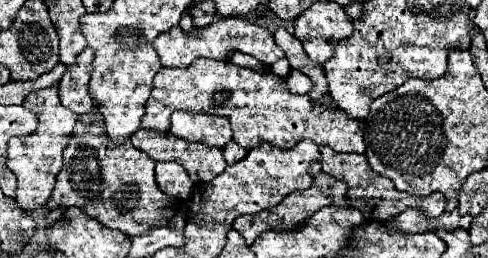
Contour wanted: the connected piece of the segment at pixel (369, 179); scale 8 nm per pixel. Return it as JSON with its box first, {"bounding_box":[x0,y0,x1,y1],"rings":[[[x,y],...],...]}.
{"bounding_box":[319,145,445,221],"rings":[[[319,145],[319,153],[321,153],[321,163],[323,163],[323,171],[331,177],[337,177],[341,181],[347,183],[347,197],[351,199],[351,207],[361,209],[363,213],[367,213],[365,217],[371,221],[385,221],[391,219],[395,215],[399,215],[401,211],[409,209],[409,207],[419,207],[427,213],[427,217],[439,217],[445,211],[445,195],[443,193],[431,193],[429,197],[417,197],[411,193],[401,193],[395,189],[393,181],[389,181],[387,177],[373,173],[373,169],[369,169],[369,163],[363,155],[357,153],[337,153],[333,151],[329,145],[321,147]]]}

